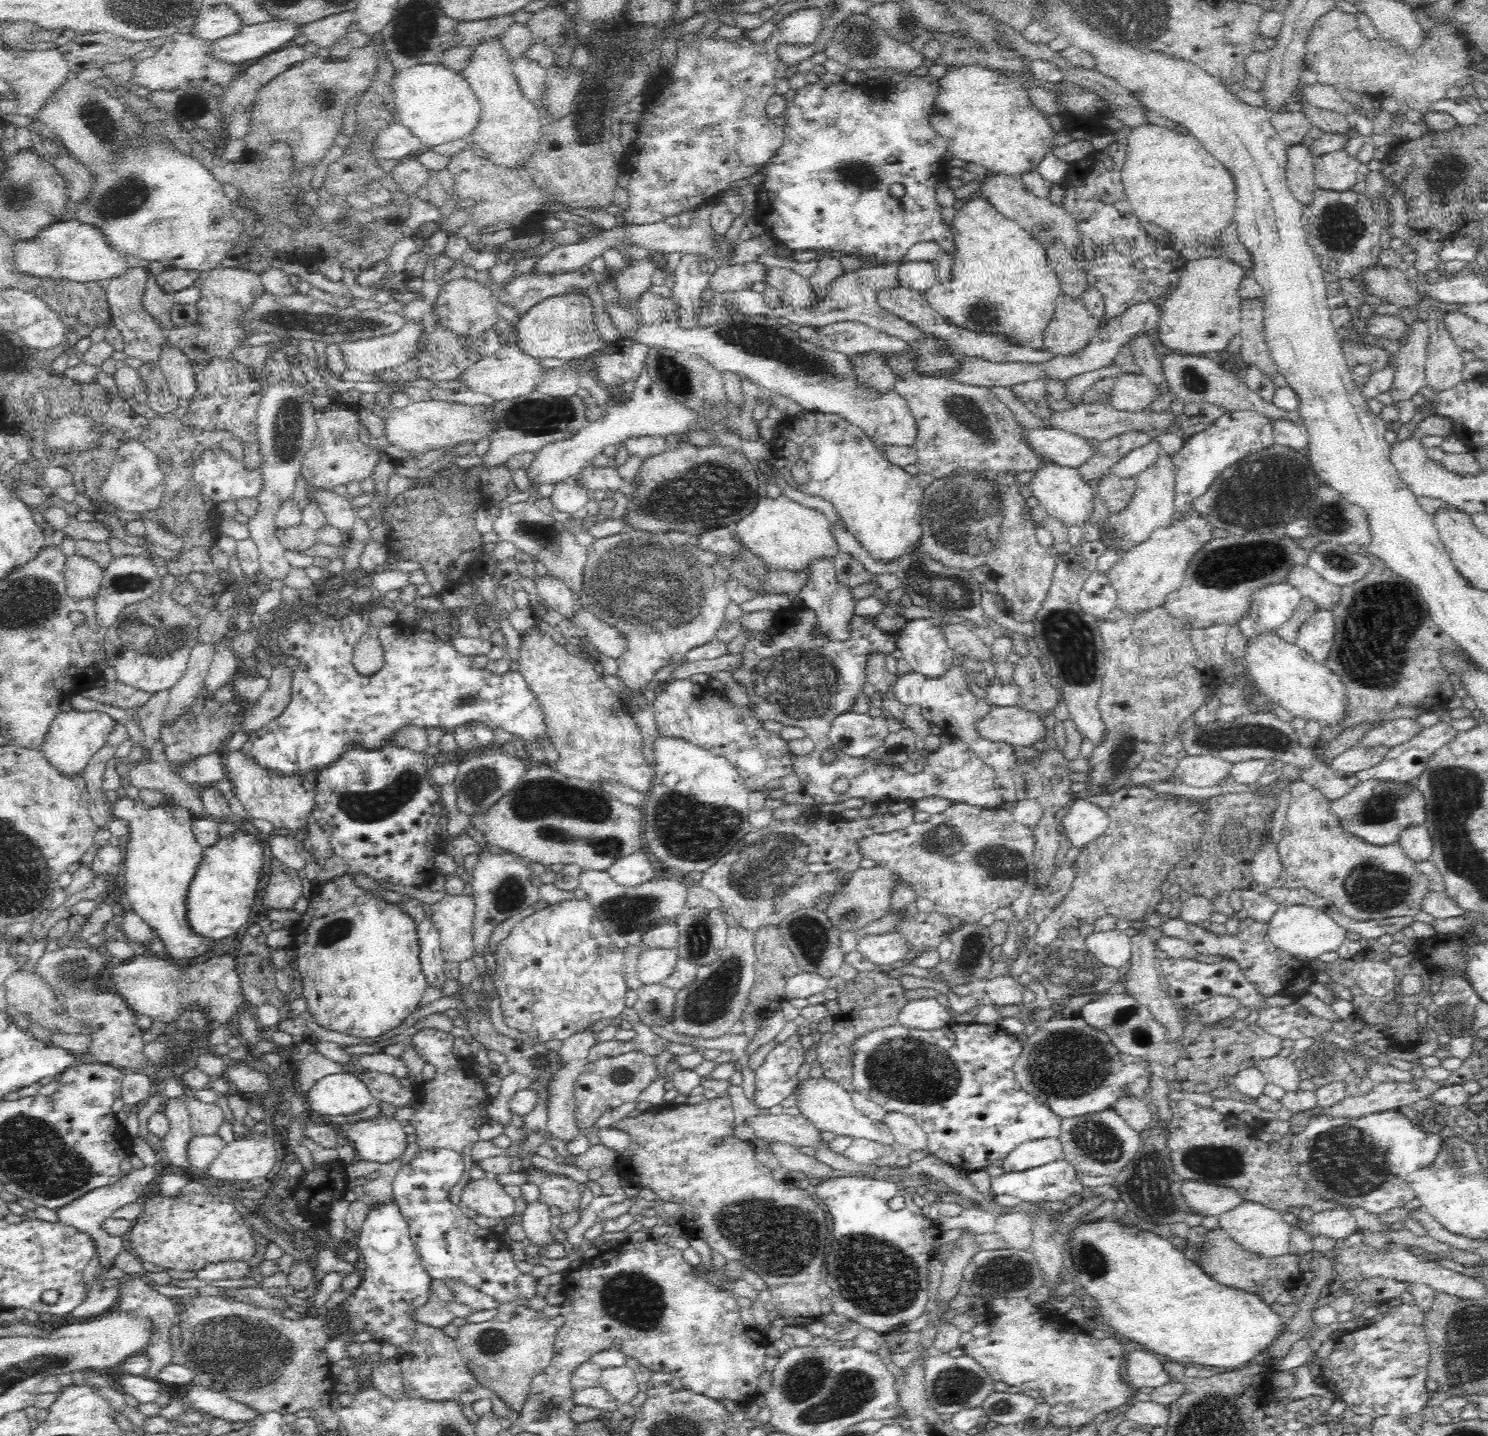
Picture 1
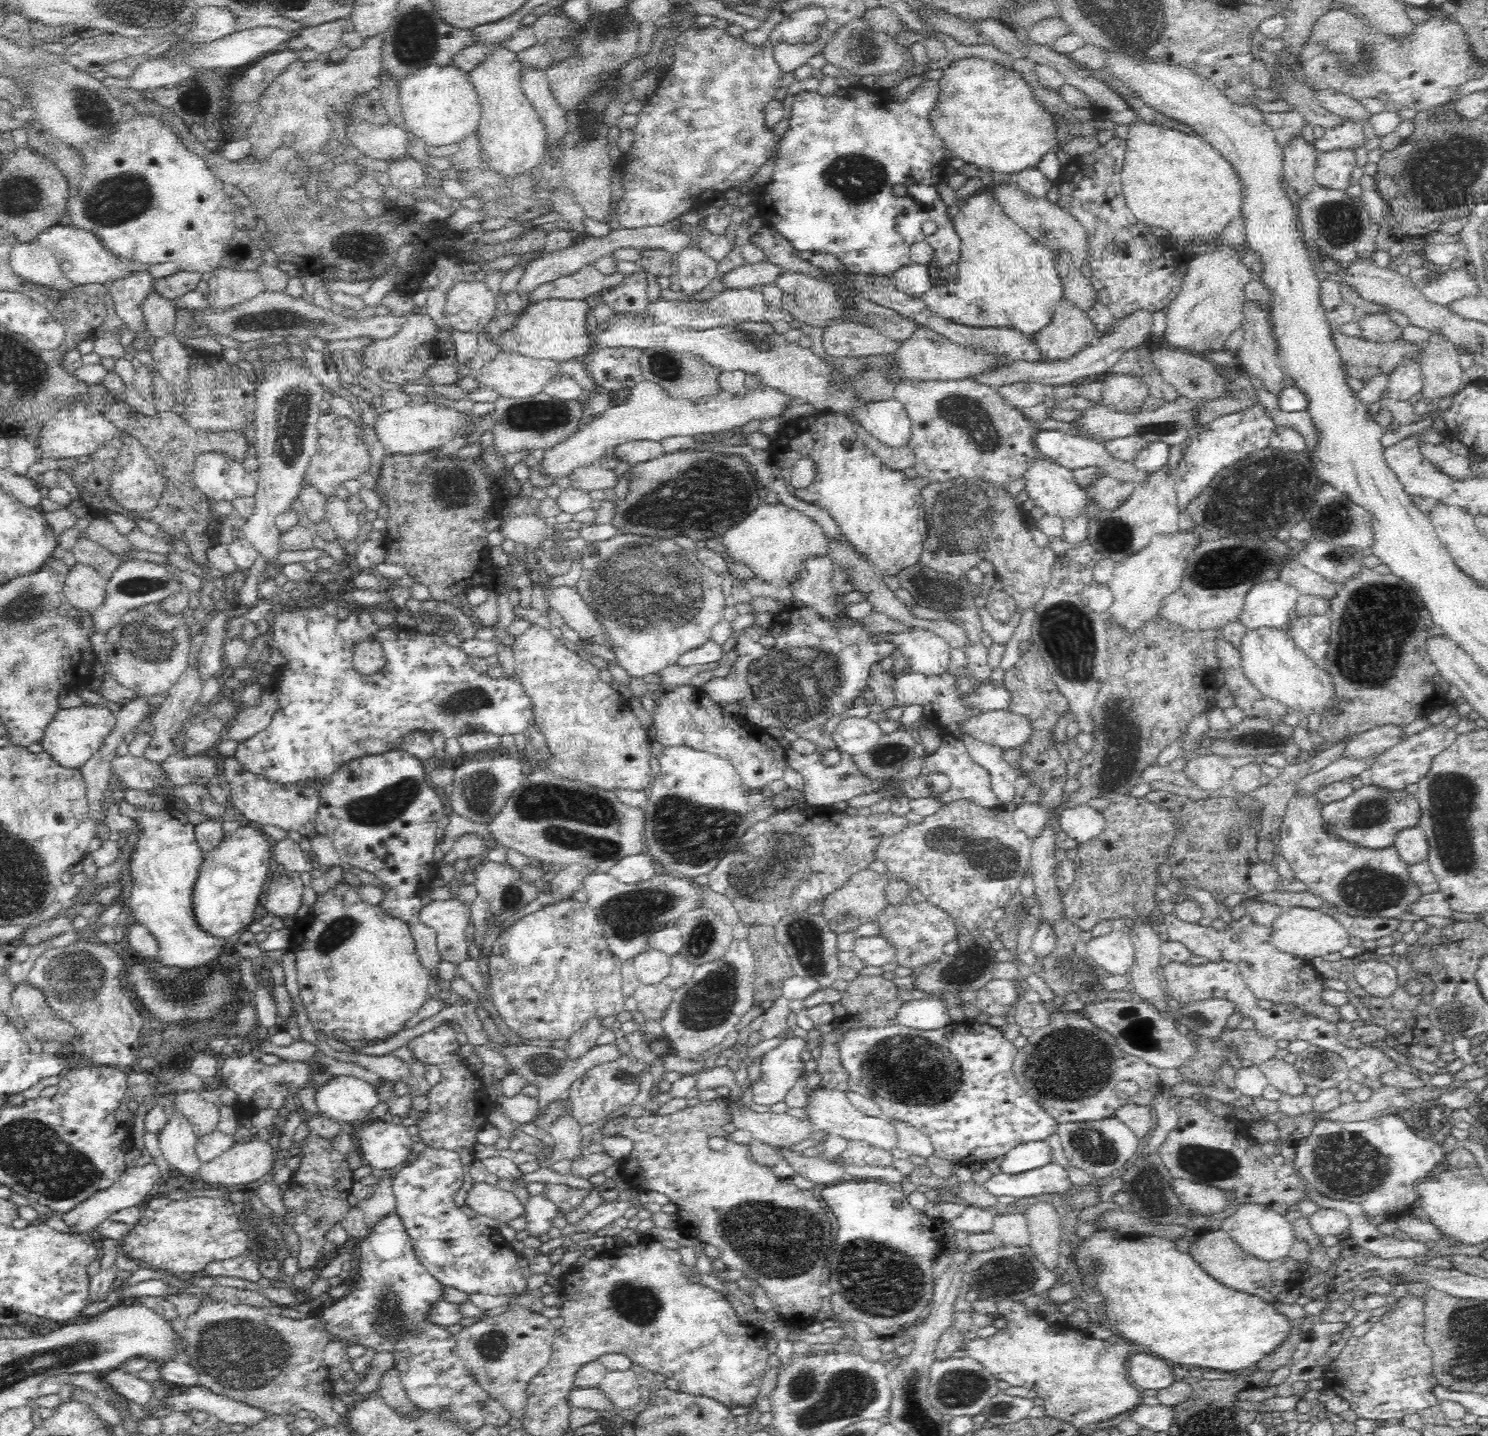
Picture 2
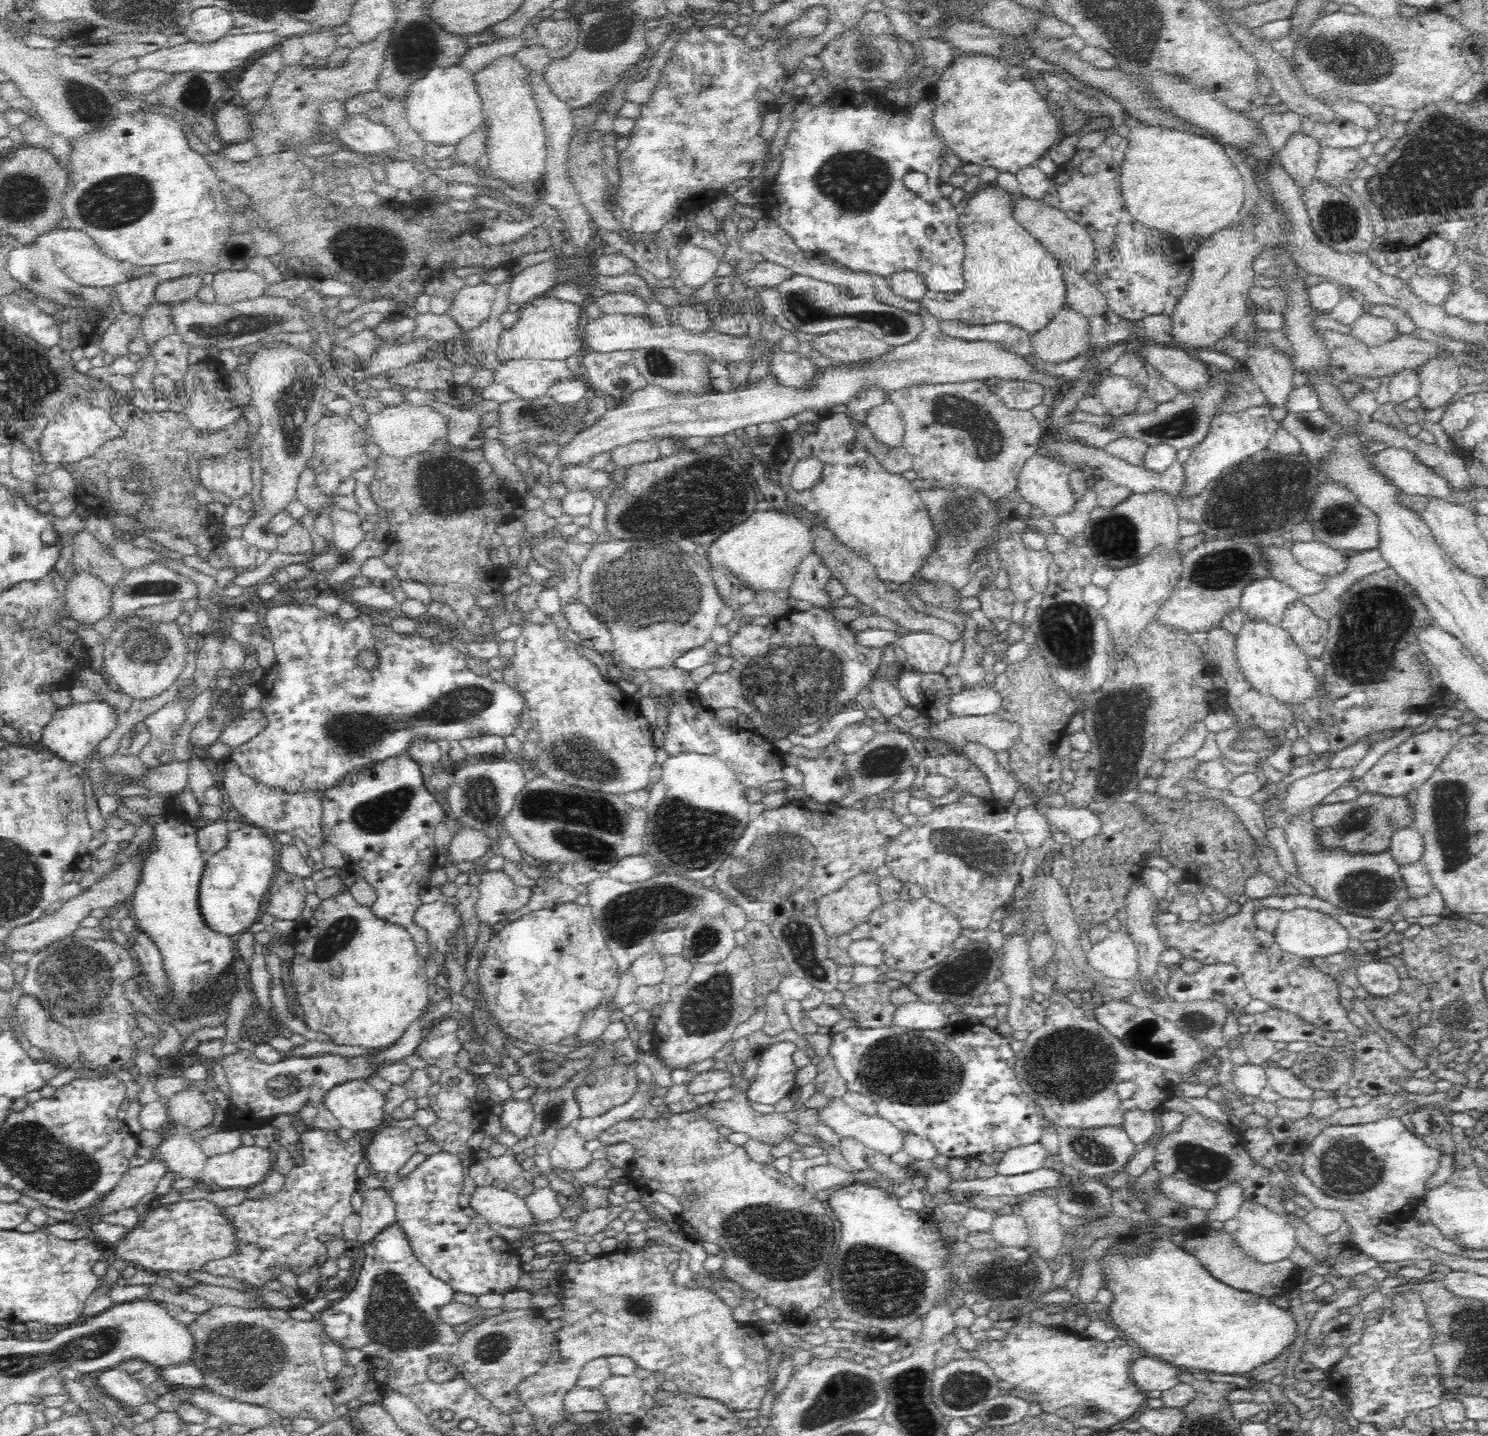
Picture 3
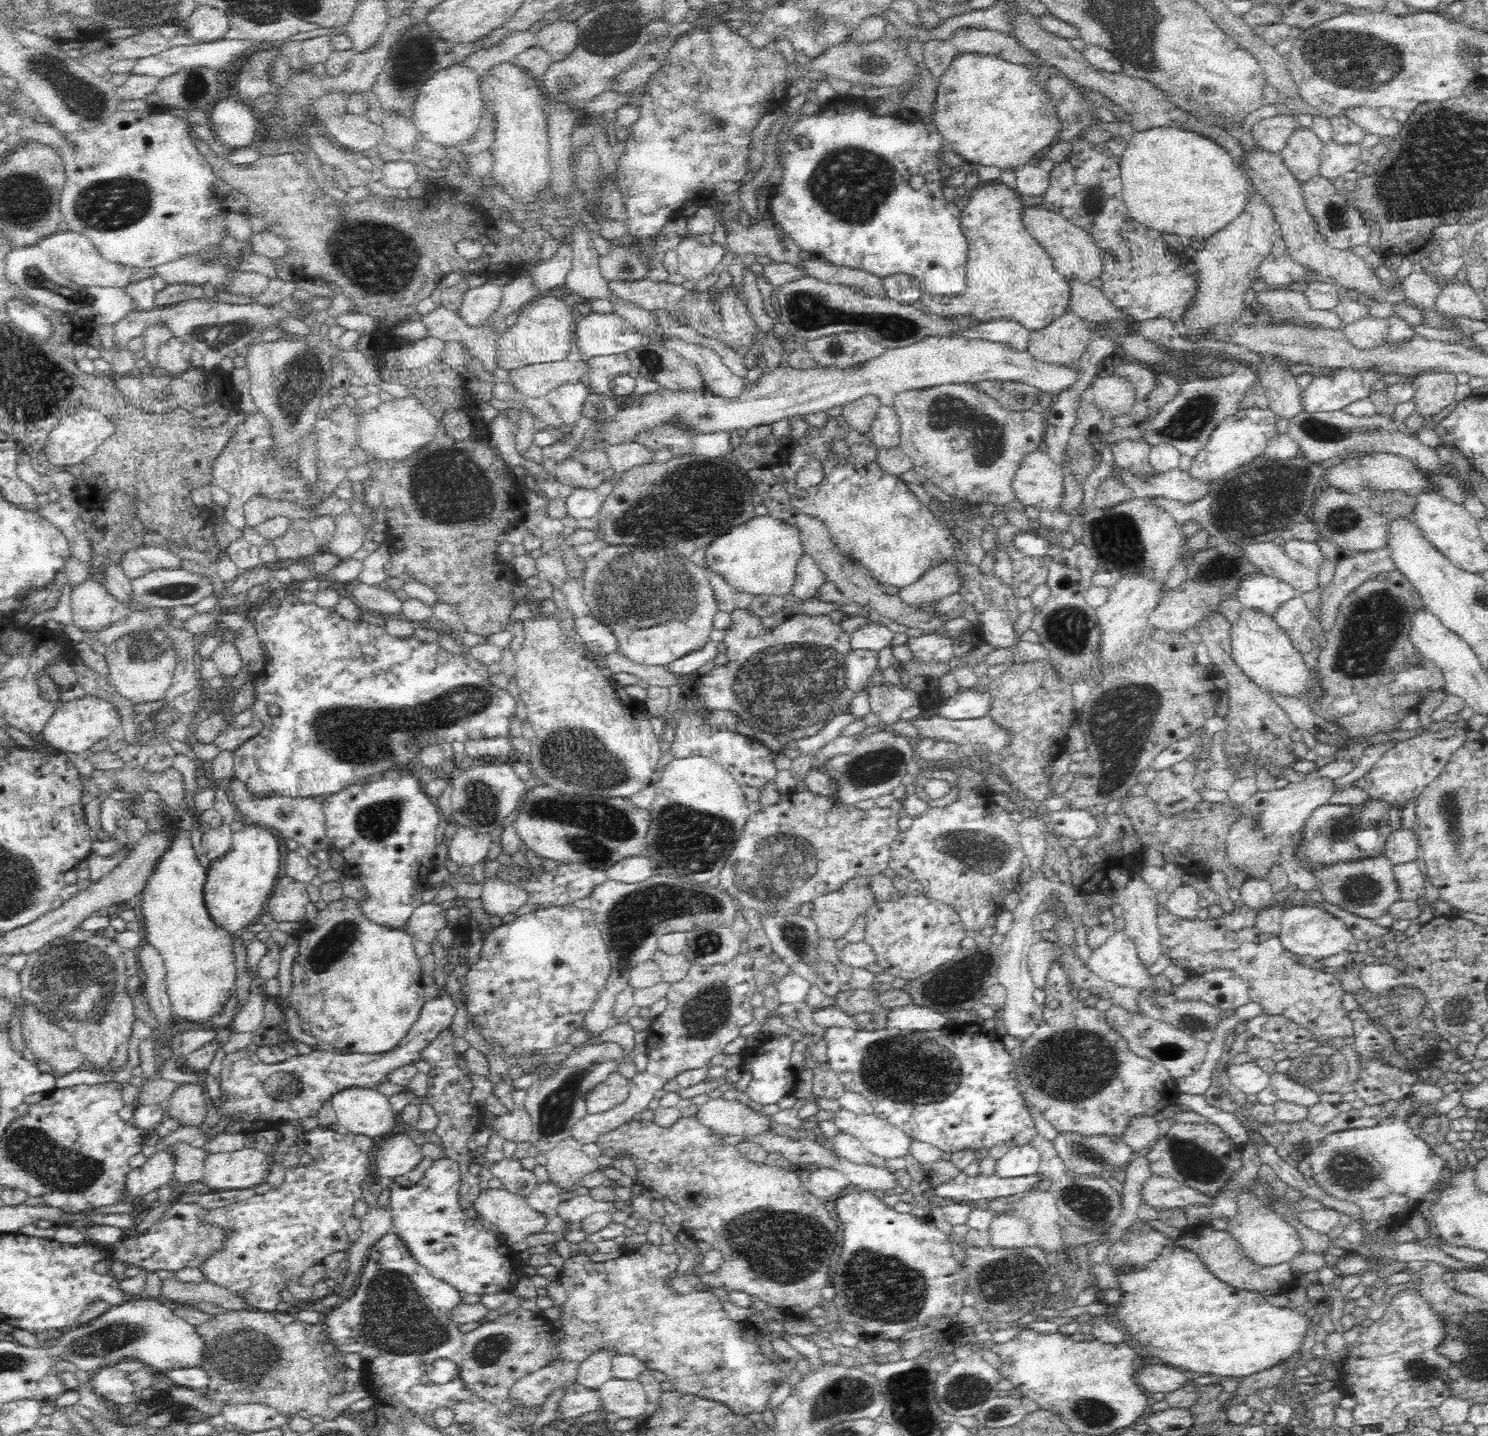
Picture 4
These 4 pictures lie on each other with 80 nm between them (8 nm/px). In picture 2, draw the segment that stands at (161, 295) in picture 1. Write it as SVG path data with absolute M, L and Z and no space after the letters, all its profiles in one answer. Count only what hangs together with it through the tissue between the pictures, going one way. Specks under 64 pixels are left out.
M154 288L144 302L144 326L152 338L158 339L172 333L176 324L175 305L158 295Z

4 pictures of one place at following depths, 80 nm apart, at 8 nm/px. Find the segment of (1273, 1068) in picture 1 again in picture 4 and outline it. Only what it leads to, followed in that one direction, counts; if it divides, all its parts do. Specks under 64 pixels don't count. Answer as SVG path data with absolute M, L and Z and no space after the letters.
M1274 1071L1269 1076L1269 1084L1272 1085L1278 1101L1282 1100L1290 1104L1296 1104L1296 1106L1304 1107L1308 1110L1313 1108L1316 1103L1321 1102L1318 1097L1319 1093L1290 1080L1286 1073Z

